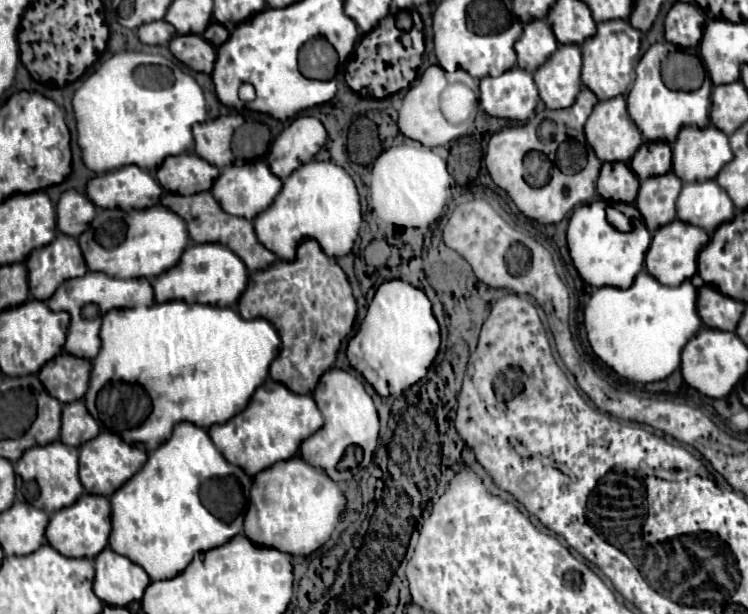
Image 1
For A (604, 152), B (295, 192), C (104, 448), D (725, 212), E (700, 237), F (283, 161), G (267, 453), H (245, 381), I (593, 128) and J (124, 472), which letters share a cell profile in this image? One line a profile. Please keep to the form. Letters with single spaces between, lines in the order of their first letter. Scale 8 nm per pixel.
A I
B
C J
D
E
F
G
H

